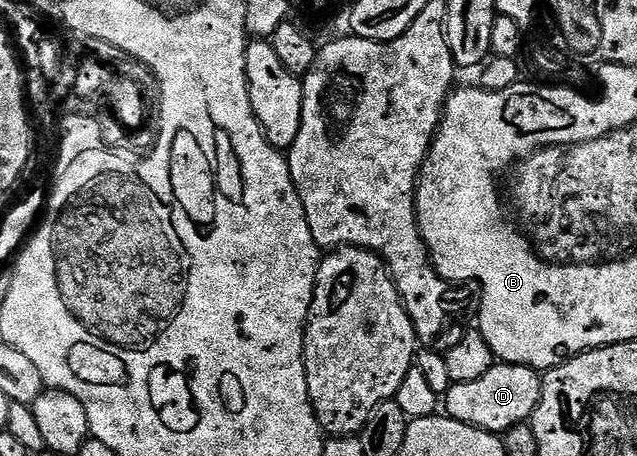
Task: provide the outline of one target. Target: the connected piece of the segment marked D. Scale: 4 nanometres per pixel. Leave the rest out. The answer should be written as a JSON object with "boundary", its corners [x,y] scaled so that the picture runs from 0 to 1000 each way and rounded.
{"boundary":[[[779,796],[743,840],[713,840],[699,866],[699,906],[714,923],[788,954],[808,932],[832,925],[849,875],[852,838],[832,800]]]}

